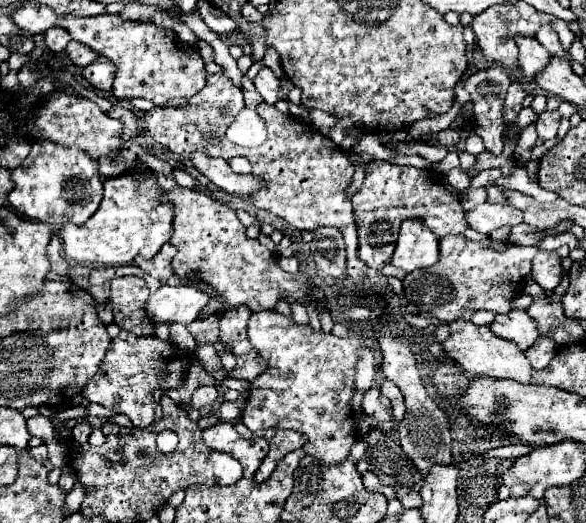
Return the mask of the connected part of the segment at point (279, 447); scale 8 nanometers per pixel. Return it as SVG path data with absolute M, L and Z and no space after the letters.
M271 428L271 430L263 430L261 436L269 442L269 452L265 456L265 460L261 462L257 474L255 474L255 484L261 484L269 478L269 474L275 470L277 462L297 450L303 448L303 444L307 442L307 438L303 438L303 434L295 432L295 430L279 430L279 428Z

